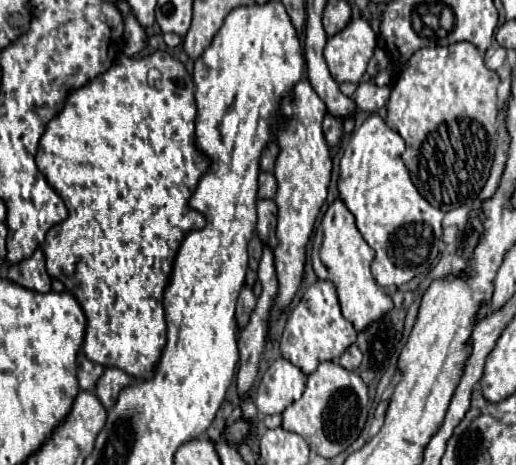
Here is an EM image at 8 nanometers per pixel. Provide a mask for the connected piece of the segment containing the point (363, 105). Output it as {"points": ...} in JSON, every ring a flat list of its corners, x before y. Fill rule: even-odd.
{"points":[[368,80,358,84,352,99,357,110,374,113,388,102,388,96,390,96,390,86,376,86,374,80]]}

